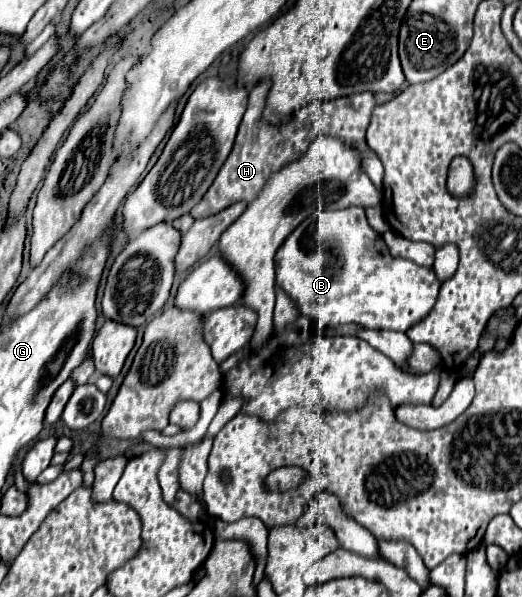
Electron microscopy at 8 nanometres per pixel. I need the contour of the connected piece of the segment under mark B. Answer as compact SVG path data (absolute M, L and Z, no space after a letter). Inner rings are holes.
M347 207L341 211L321 211L307 217L279 247L275 255L277 285L297 301L301 313L311 317L320 330L341 323L361 323L365 329L407 331L427 317L433 309L441 283L429 267L417 267L403 259L383 259L381 235L369 225L363 207Z

